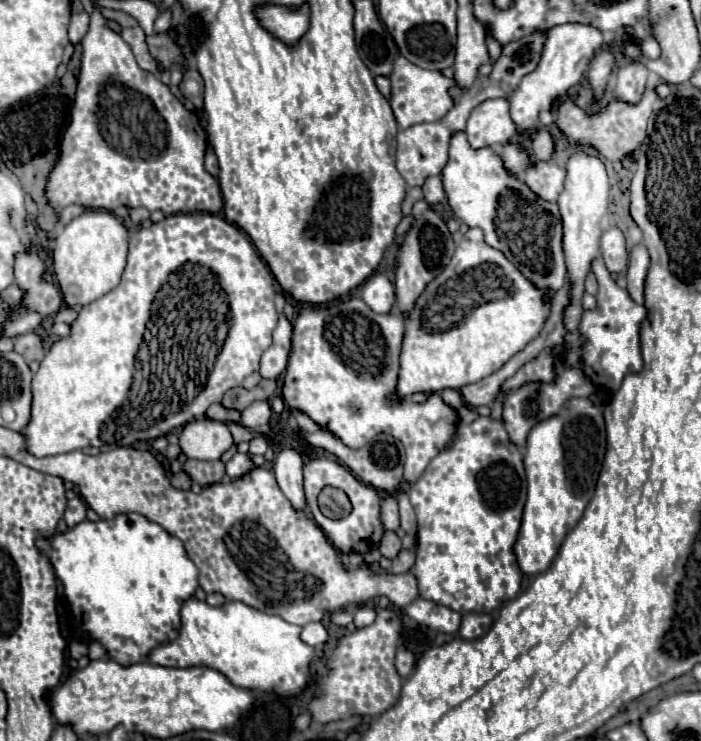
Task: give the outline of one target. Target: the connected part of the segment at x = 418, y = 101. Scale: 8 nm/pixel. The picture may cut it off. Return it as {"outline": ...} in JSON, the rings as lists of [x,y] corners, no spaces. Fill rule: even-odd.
{"outline":[[[398,56],[394,60],[394,70],[390,74],[392,82],[392,98],[390,106],[394,110],[394,116],[398,120],[400,128],[408,128],[420,122],[434,122],[440,120],[452,106],[454,98],[450,96],[450,88],[454,88],[456,80],[446,78],[442,72],[430,72],[424,68],[418,68],[416,64],[410,64],[404,56]]]}

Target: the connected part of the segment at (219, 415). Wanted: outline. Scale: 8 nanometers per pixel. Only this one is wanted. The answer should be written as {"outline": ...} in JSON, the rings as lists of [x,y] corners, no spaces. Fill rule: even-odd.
{"outline":[[[212,404],[208,408],[206,416],[212,418],[212,420],[218,420],[218,422],[240,422],[240,412],[226,408],[224,404]]]}

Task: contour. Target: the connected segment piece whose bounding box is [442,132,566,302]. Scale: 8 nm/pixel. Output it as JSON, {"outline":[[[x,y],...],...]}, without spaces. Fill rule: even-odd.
{"outline":[[[464,132],[452,136],[448,154],[450,160],[442,170],[442,182],[456,218],[460,218],[470,228],[478,226],[484,232],[486,244],[498,248],[512,264],[516,264],[522,276],[526,276],[526,280],[530,280],[530,284],[534,284],[536,288],[544,290],[544,300],[550,302],[566,282],[566,262],[562,256],[562,216],[558,212],[558,204],[542,200],[526,186],[526,182],[520,176],[510,174],[510,170],[502,164],[502,158],[498,156],[496,150],[492,148],[472,150]]]}

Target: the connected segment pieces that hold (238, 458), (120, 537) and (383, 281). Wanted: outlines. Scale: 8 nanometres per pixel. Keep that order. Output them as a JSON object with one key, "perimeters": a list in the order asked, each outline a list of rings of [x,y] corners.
{"perimeters":[[[[236,452],[236,454],[226,462],[226,474],[228,474],[230,478],[240,478],[240,476],[244,476],[246,472],[250,472],[252,468],[254,468],[254,464],[252,464],[250,456],[248,456],[248,454],[240,454],[240,452]]],[[[122,514],[114,520],[88,522],[84,520],[66,534],[56,534],[50,542],[36,542],[38,548],[50,558],[56,578],[64,584],[66,600],[70,602],[74,618],[82,628],[108,650],[108,658],[128,666],[146,660],[150,650],[170,642],[180,632],[180,606],[198,588],[198,570],[186,556],[182,542],[168,536],[158,524],[138,514]]],[[[372,274],[360,288],[358,294],[364,298],[364,302],[374,310],[374,312],[390,312],[390,308],[396,302],[394,294],[394,284],[388,280],[386,274]]]]}

